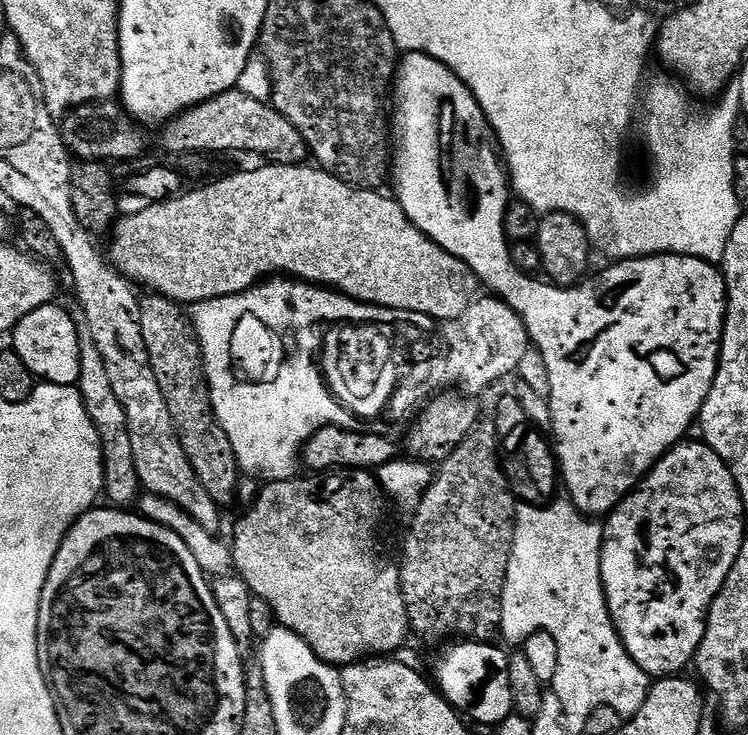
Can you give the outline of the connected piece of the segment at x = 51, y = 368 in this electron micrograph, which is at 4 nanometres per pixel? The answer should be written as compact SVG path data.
M56 302L44 304L18 321L10 336L11 347L41 381L76 386L80 383L81 329L76 328L71 314L58 305Z

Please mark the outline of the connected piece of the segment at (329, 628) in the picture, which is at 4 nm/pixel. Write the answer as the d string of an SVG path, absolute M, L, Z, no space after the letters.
M341 468L327 474L309 475L309 480L293 478L291 480L274 480L265 483L256 493L256 500L247 509L248 513L240 520L236 528L236 537L230 540L232 558L235 564L235 575L241 576L246 586L252 591L257 601L265 600L276 615L275 623L281 628L298 634L314 650L314 654L325 664L347 666L369 658L382 658L387 654L396 654L404 644L404 639L410 636L408 611L404 605L404 595L400 585L400 570L397 561L387 560L376 547L380 544L380 523L384 520L384 504L386 497L380 481L375 475L368 474L363 480L361 473L355 468Z

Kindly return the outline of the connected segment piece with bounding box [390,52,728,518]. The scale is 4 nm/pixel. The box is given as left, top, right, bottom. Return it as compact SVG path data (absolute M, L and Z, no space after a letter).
M404 52L399 57L394 77L394 103L390 108L390 180L396 183L394 198L406 210L406 218L418 226L418 230L426 233L431 240L438 242L442 250L454 254L476 275L477 281L489 288L491 295L497 300L509 304L520 316L520 321L526 326L531 347L542 354L542 362L546 362L546 370L550 374L550 394L546 397L552 411L551 435L556 435L554 455L558 461L558 472L562 484L568 487L567 495L579 512L589 518L604 518L623 502L625 496L639 485L640 481L651 472L652 468L685 439L688 427L697 423L702 406L712 389L716 377L716 368L720 364L720 339L724 337L724 316L728 313L728 291L724 285L723 271L715 264L708 264L693 256L641 256L635 260L622 260L613 263L612 268L600 272L596 277L585 279L583 282L570 287L561 288L558 284L545 282L535 275L518 270L510 258L510 241L504 234L504 215L510 203L510 177L506 165L498 151L496 133L492 124L486 118L478 98L442 62L433 56L421 52Z

